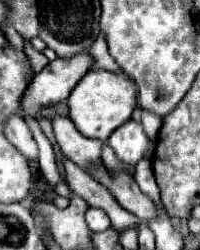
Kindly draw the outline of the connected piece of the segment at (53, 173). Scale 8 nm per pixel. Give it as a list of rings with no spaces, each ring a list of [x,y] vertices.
[[[25,119],[37,145],[39,145],[39,171],[43,175],[43,179],[55,187],[57,183],[61,183],[61,175],[59,175],[59,169],[57,169],[57,159],[55,159],[55,149],[53,145],[49,143],[49,139],[43,135],[41,127],[39,127],[39,121],[37,119]]]

